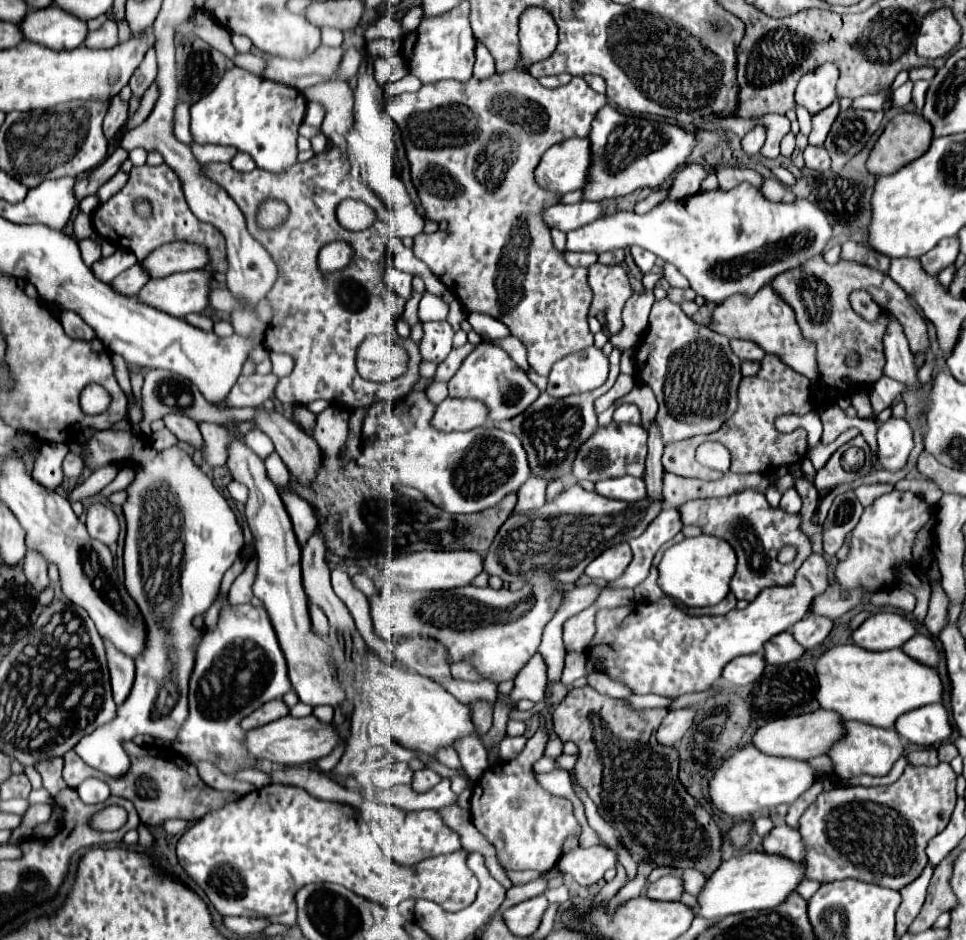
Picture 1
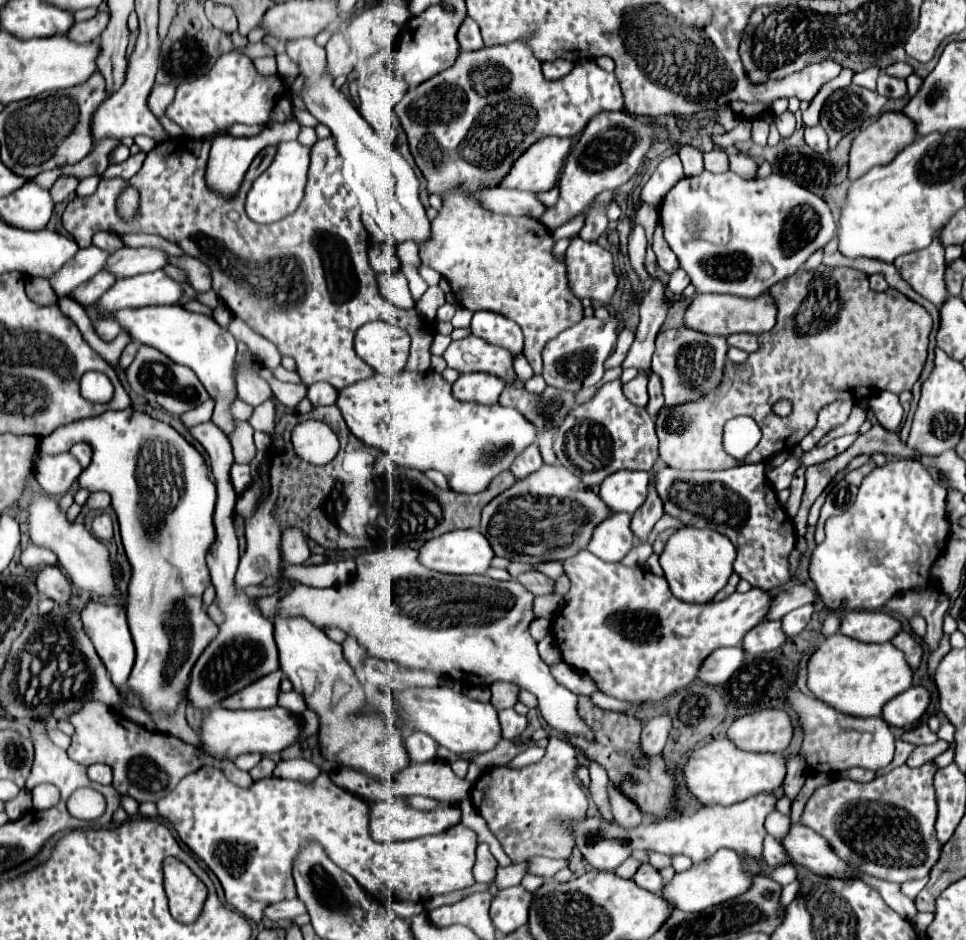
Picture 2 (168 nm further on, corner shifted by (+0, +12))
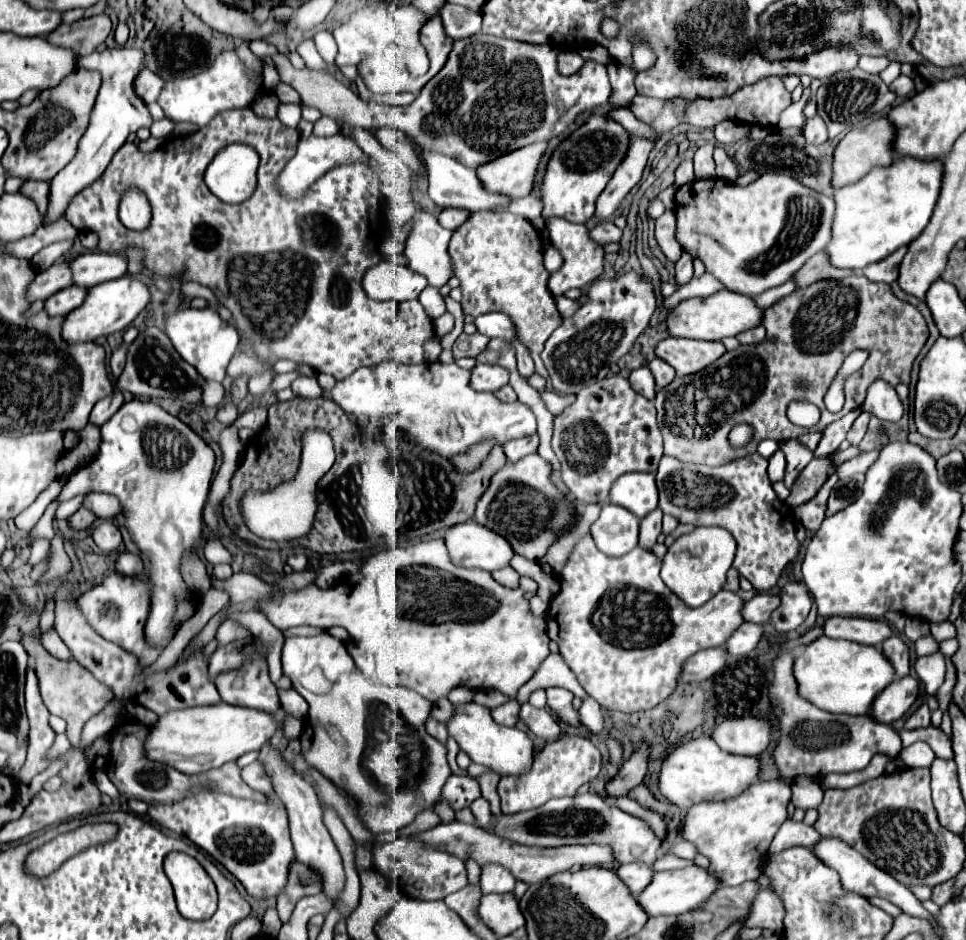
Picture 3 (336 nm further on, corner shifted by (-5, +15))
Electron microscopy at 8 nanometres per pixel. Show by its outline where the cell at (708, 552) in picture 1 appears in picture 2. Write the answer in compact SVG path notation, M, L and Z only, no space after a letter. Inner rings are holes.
M682 527L668 539L660 555L660 565L664 569L664 577L670 585L670 591L678 599L686 603L708 603L714 599L714 595L726 585L728 577L732 575L734 559L736 551L728 537L710 529Z

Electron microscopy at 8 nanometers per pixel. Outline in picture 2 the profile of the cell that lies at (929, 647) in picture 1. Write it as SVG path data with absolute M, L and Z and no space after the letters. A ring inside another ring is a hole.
M900 631L890 643L892 643L896 649L900 649L900 651L904 653L906 663L910 665L910 669L918 669L920 659L922 659L922 647L920 647L920 643L918 643L912 635Z

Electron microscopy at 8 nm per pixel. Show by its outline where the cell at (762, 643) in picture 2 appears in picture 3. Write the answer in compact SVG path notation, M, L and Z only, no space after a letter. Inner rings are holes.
M743 624L727 640L725 648L727 648L729 654L747 654L747 652L757 648L761 638L763 638L763 626L759 626L759 624Z

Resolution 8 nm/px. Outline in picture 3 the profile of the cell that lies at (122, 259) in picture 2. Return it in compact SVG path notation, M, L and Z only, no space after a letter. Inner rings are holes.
M87 252L71 260L71 270L75 274L75 284L83 288L93 288L95 284L117 280L127 274L127 258L121 254L107 252Z

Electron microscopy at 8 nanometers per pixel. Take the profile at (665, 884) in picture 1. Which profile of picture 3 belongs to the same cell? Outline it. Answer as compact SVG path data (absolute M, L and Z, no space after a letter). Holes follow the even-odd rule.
M623 864L617 868L619 878L631 888L631 892L635 896L639 896L639 892L643 892L643 888L647 888L647 884L651 884L651 876L653 876L653 868L649 868L647 864Z

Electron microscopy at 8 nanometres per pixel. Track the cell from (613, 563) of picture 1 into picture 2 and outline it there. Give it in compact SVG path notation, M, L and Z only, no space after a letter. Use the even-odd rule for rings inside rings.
M612 513L596 525L588 543L588 551L592 551L602 561L622 561L632 545L634 535L630 531L630 515Z

